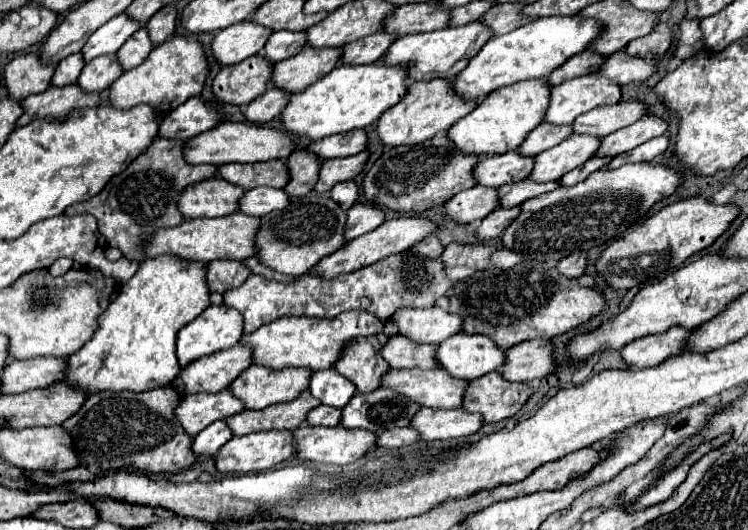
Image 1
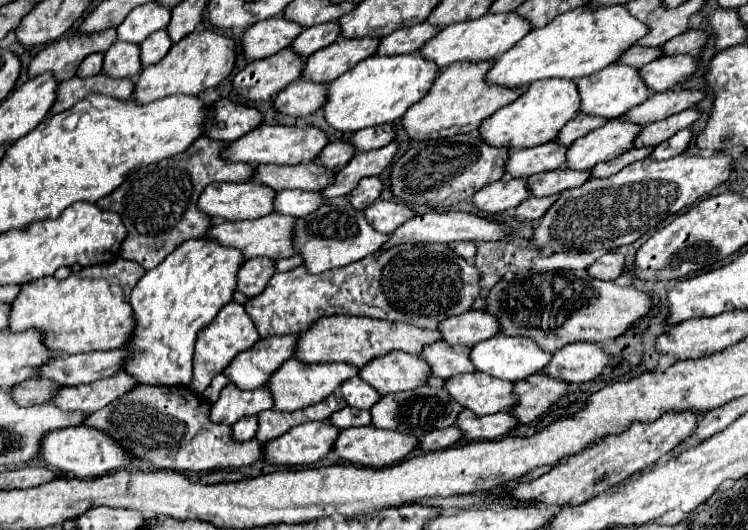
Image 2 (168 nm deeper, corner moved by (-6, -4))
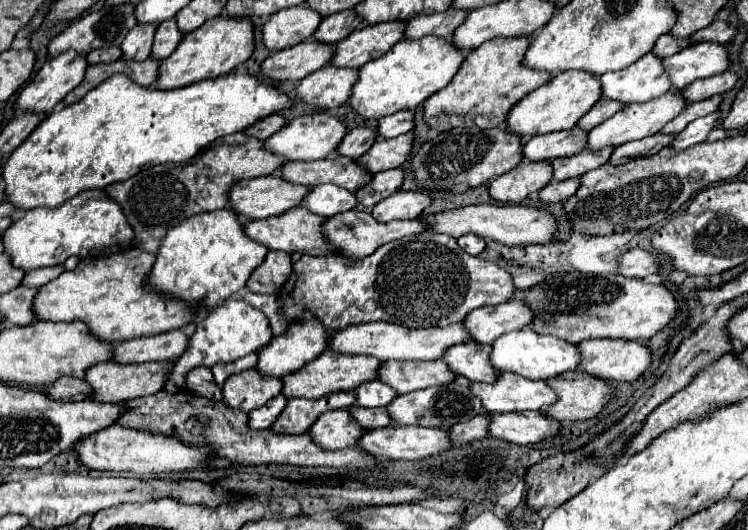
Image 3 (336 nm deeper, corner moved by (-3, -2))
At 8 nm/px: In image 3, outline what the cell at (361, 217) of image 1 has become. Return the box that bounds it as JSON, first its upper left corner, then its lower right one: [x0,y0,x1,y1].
[373,192,433,222]

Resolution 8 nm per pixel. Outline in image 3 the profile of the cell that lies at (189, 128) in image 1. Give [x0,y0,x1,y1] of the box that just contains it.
[245,114,287,140]

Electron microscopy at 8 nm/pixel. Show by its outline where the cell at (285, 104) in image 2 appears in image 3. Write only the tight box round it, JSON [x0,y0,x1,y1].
[297,64,357,108]

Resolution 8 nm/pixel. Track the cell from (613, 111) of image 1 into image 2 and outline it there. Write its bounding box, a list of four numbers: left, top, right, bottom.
[620,90,704,124]

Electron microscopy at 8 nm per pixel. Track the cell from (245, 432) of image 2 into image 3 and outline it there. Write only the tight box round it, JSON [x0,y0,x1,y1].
[249,394,287,430]

